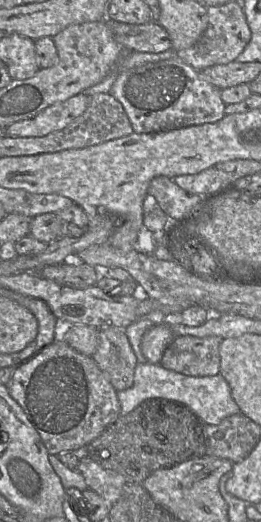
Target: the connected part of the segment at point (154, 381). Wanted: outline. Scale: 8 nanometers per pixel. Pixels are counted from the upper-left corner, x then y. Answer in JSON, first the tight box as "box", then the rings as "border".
{"box":[117,311,240,425],"border":[[[153,311],[138,318],[125,328],[125,333],[137,358],[132,387],[117,392],[120,415],[126,415],[140,403],[149,398],[176,400],[188,406],[206,425],[218,425],[224,418],[240,413],[240,409],[231,396],[228,382],[220,374],[214,376],[193,377],[167,370],[160,364],[150,364],[141,351],[141,339],[144,333],[156,324],[165,322],[167,316]]]}

